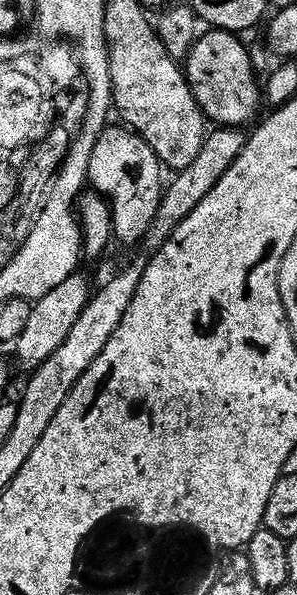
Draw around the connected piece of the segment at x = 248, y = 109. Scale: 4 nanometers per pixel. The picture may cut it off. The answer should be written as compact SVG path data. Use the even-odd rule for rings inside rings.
M210 29L202 33L189 52L188 58L184 59L183 71L189 82L191 92L210 123L222 126L248 127L248 122L257 114L257 109L263 106L263 90L257 86L257 74L253 71L253 58L249 55L247 47L241 43L242 39L235 34L229 34L226 30Z

